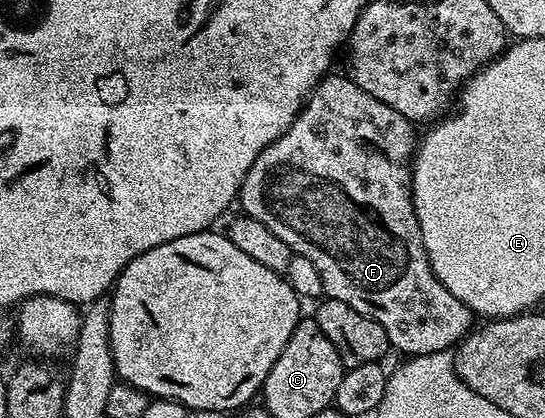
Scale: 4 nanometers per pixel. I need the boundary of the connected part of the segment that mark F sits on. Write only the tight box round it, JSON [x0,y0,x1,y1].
[241,75,472,357]

